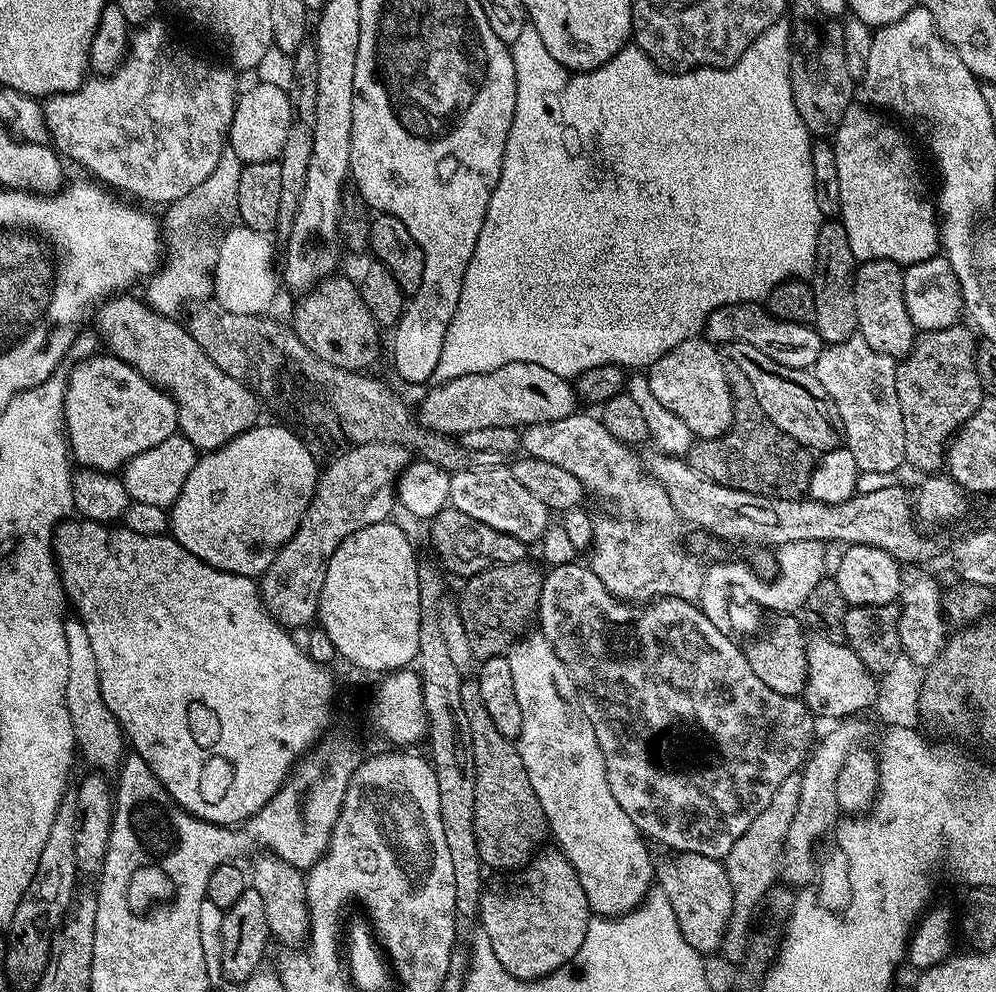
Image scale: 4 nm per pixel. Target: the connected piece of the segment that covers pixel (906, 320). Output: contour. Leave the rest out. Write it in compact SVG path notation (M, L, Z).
M865 260L857 267L852 289L858 314L858 335L866 338L866 342L870 342L878 354L893 358L907 356L918 333L904 301L904 268L892 260Z

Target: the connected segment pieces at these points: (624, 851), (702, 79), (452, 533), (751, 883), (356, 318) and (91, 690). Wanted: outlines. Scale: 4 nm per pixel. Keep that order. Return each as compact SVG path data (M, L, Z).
M532 631L517 639L506 653L514 677L514 694L518 694L518 707L522 710L522 730L518 737L522 766L526 766L526 778L530 778L534 794L538 794L547 831L550 836L552 832L559 851L574 866L578 882L582 882L582 890L586 890L589 909L596 916L624 916L643 904L649 888L653 887L652 852L644 845L645 837L636 829L634 822L630 822L630 814L626 814L626 810L618 806L614 794L610 794L604 755L596 737L596 724L578 695L574 678L566 666L562 666L562 658L554 654L543 632Z
M787 23L771 24L759 38L752 43L728 68L695 68L693 72L665 72L659 68L645 52L635 46L625 46L618 50L610 62L603 64L596 72L569 72L554 58L550 58L550 50L542 43L538 30L525 26L522 34L510 45L514 74L516 75L516 109L514 122L510 126L510 134L506 138L506 150L502 162L502 174L498 178L498 186L494 194L490 194L490 206L486 206L486 218L482 222L482 231L478 233L478 246L474 246L474 254L470 258L470 266L466 266L466 278L462 282L462 294L458 302L458 310L446 330L446 342L442 342L442 358L438 358L438 366L432 374L432 380L443 382L453 380L462 374L482 374L494 370L498 366L506 366L510 362L534 362L538 366L552 368L554 374L565 378L575 378L581 372L597 368L603 364L618 364L628 370L644 370L655 360L662 358L674 346L693 339L703 329L709 314L727 304L751 304L763 301L782 282L804 278L816 264L816 243L822 217L818 210L818 202L814 202L814 170L812 169L813 137L808 127L802 122L798 110L794 106L792 87L790 86L790 62L792 61L792 30Z
M447 507L432 517L430 521L432 527L432 548L440 555L439 563L445 569L457 572L461 578L477 576L482 570L493 568L496 564L513 564L525 559L526 544L518 538L511 537L510 534L500 533L488 526L485 522L478 522L475 518L470 518L462 511Z
M799 775L788 776L780 781L778 790L774 790L774 798L770 798L766 810L762 810L762 814L758 814L754 822L746 826L746 834L742 834L742 838L738 838L734 846L730 846L728 855L723 857L722 863L725 871L728 872L733 892L731 919L722 933L722 952L728 956L733 956L733 958L743 956L748 945L750 929L753 927L752 915L756 912L756 906L760 899L771 890L772 883L777 883L780 851L784 848L786 830L790 828L794 810L798 806L799 789Z
M340 275L321 280L311 291L301 295L304 297L292 312L290 327L323 362L331 366L364 370L380 344L381 329L362 298L357 281Z
M75 618L65 619L64 634L66 636L66 654L70 654L70 666L66 670L66 710L70 714L79 755L84 755L85 762L96 767L93 769L115 769L125 755L126 737L119 722L114 718L110 706L106 706L106 702L102 698L100 679L98 678L98 662L94 662L94 650L90 647L90 637L86 634L86 628L82 626L82 622Z

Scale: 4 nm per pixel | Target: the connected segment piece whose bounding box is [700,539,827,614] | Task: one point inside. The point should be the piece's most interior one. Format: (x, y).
(802, 564)

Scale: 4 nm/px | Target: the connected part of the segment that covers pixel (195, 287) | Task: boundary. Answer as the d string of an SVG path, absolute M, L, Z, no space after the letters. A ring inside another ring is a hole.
M231 150L225 151L218 166L214 166L214 174L210 174L210 178L163 209L162 232L166 237L167 256L151 277L152 289L146 295L147 303L161 315L175 317L183 304L188 306L213 295L217 241L214 238L212 240L212 223L227 208L228 211L235 209L241 167L239 158Z

